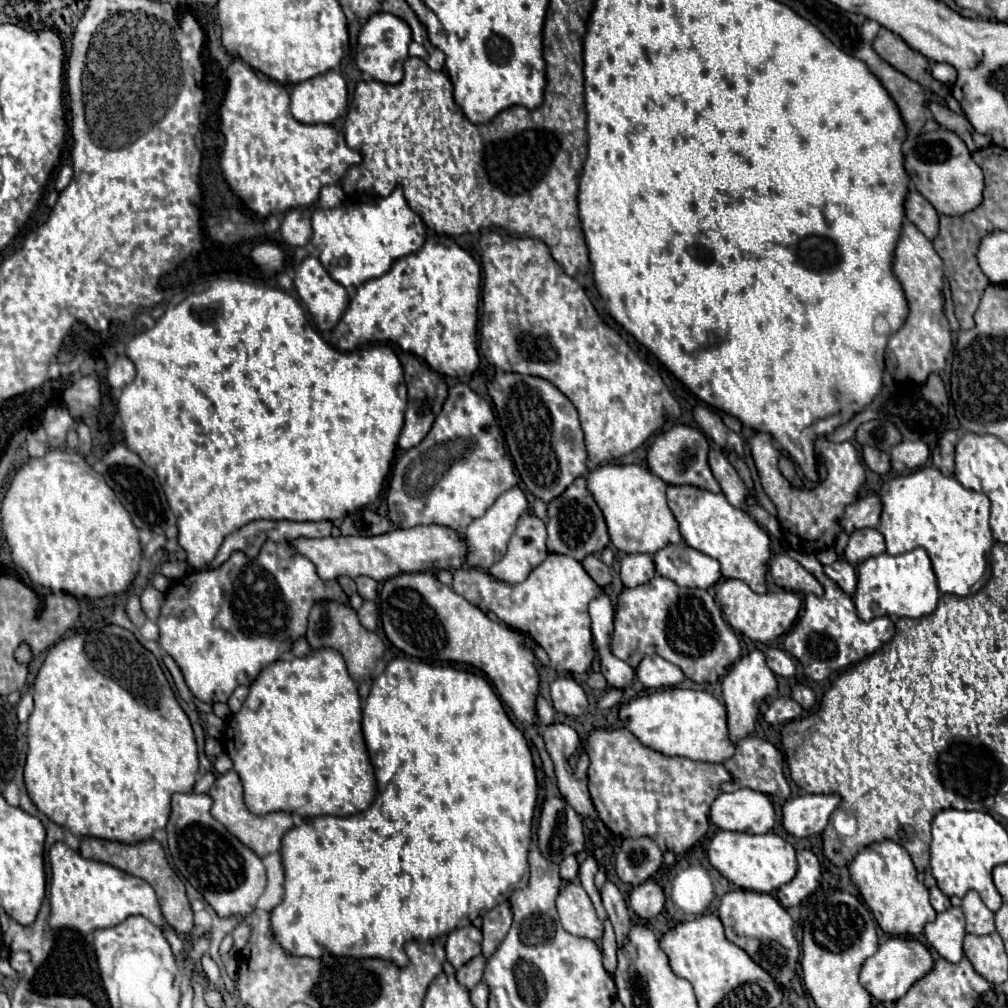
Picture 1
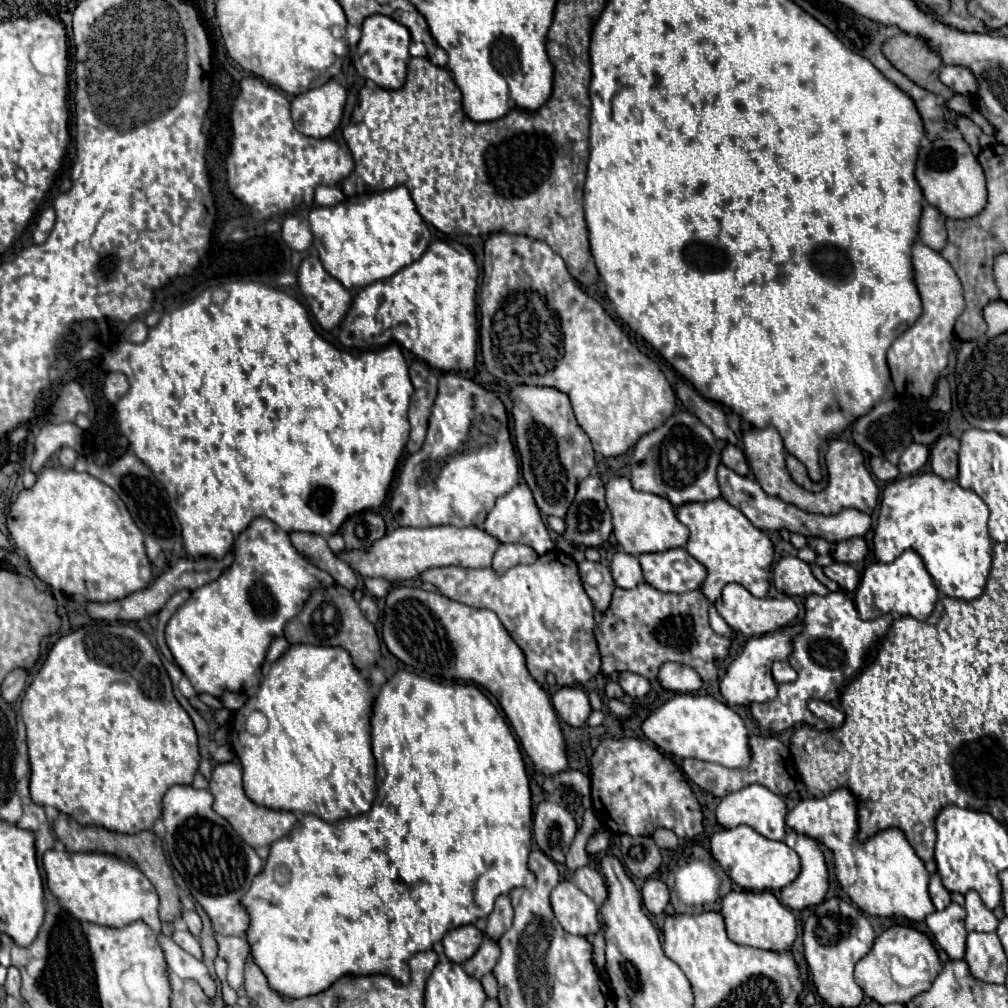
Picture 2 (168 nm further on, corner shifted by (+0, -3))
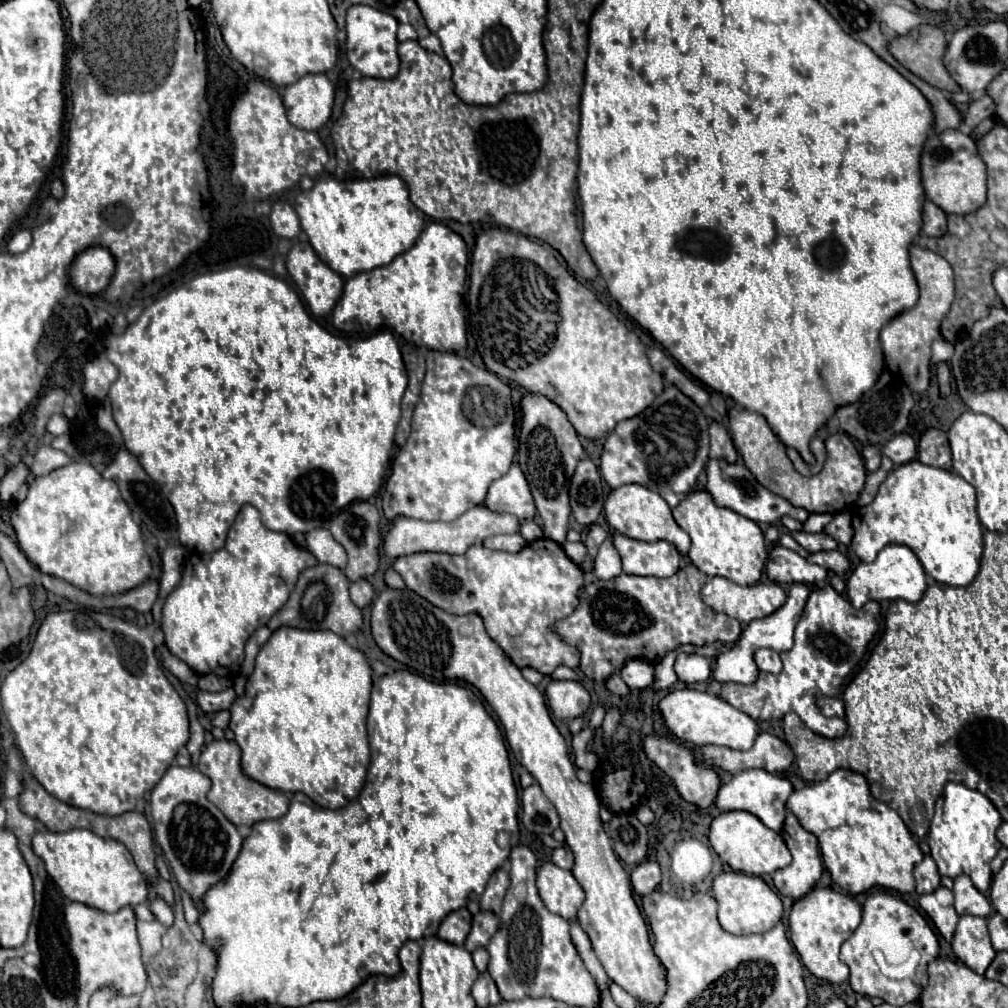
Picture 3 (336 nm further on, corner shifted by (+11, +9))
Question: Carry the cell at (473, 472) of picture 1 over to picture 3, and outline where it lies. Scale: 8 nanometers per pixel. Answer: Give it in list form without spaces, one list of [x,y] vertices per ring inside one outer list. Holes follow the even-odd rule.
[[[429,350],[427,352],[427,372],[425,372],[425,380],[423,380],[423,386],[421,386],[421,400],[419,400],[419,404],[415,406],[415,412],[413,412],[411,436],[407,438],[407,444],[395,456],[393,466],[391,466],[391,476],[387,478],[387,484],[385,484],[385,494],[383,494],[385,517],[389,522],[399,518],[399,516],[417,518],[417,520],[455,520],[457,516],[461,516],[469,508],[483,504],[489,484],[493,480],[501,478],[509,470],[509,466],[513,462],[513,456],[515,456],[515,408],[513,408],[513,402],[511,402],[511,388],[503,380],[499,380],[495,374],[491,374],[483,368],[477,368],[467,358],[461,358],[461,356],[449,354],[449,352]]]

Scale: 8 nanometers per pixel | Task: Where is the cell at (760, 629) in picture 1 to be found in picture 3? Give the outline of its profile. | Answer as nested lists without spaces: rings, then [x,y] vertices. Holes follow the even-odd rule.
[[[715,576],[715,578],[709,578],[707,580],[707,584],[701,588],[701,598],[715,612],[723,612],[723,614],[739,620],[741,624],[749,624],[755,618],[769,616],[771,612],[775,612],[777,608],[781,608],[785,604],[785,600],[787,600],[783,588],[777,586],[777,584],[739,586],[733,580],[727,580],[727,578],[721,578],[721,576]]]

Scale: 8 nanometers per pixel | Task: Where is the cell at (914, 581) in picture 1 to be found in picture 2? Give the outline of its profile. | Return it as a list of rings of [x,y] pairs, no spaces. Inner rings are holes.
[[[906,550],[892,564],[872,562],[864,570],[862,582],[854,596],[854,604],[856,604],[862,620],[878,618],[884,612],[898,614],[898,616],[912,616],[916,620],[926,620],[932,614],[936,600],[938,600],[938,590],[934,586],[934,580],[928,574],[922,558],[914,550]]]

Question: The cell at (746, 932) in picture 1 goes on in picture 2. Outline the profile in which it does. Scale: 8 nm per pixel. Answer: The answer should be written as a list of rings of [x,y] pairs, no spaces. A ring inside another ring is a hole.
[[[732,890],[722,898],[722,916],[726,920],[728,938],[736,944],[754,946],[762,950],[784,952],[796,940],[796,920],[790,908],[782,906],[772,892]]]

